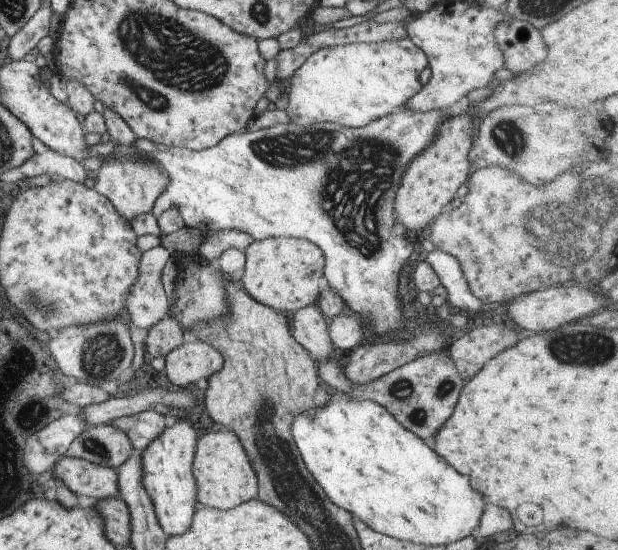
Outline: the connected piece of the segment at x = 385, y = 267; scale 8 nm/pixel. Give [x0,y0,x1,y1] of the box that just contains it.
[142,105,448,342]

